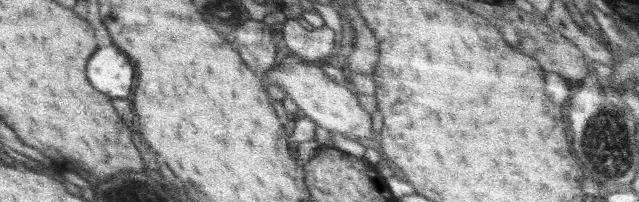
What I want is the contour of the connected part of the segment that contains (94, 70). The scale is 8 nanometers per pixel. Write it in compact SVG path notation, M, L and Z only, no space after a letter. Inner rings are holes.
M105 46L87 62L87 78L95 90L111 98L126 98L133 86L135 68L115 46Z

